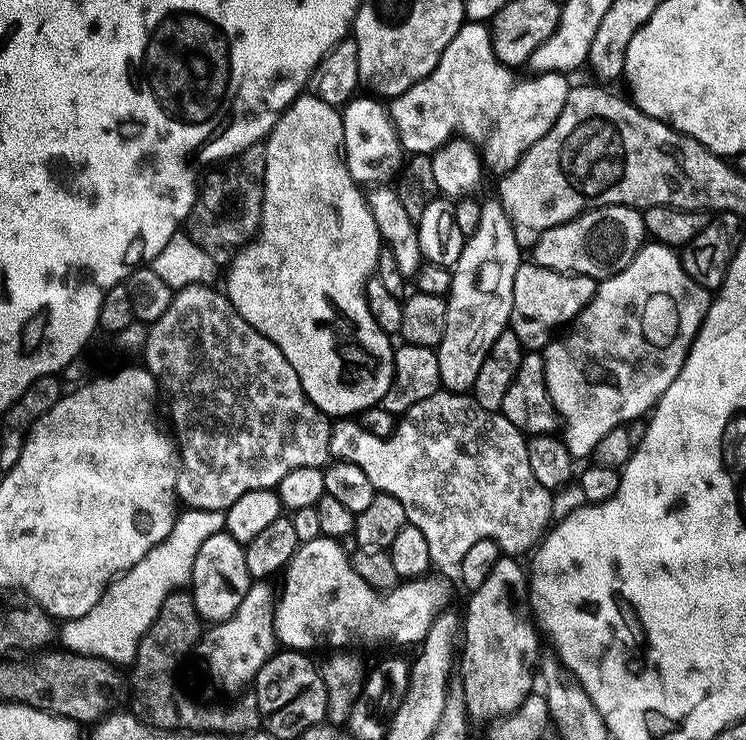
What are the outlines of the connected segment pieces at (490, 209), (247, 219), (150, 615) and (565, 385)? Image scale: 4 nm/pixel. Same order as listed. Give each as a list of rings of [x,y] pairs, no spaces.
[[[499,199],[484,200],[480,205],[478,230],[467,237],[464,249],[458,262],[452,265],[452,290],[447,297],[445,333],[436,349],[438,358],[438,374],[441,385],[449,392],[471,393],[474,378],[478,378],[478,369],[486,362],[486,354],[490,354],[490,346],[498,339],[498,334],[509,331],[510,310],[514,302],[514,274],[518,274],[518,266],[522,262],[522,249],[514,238],[514,230],[506,210]]]
[[[258,143],[251,144],[244,152],[209,167],[203,173],[196,203],[192,205],[192,212],[186,221],[186,231],[221,266],[227,265],[234,253],[249,243],[260,230],[265,170],[264,144]]]
[[[197,508],[181,511],[176,517],[170,534],[146,558],[134,562],[130,570],[126,570],[109,584],[108,588],[94,602],[94,607],[82,618],[63,621],[58,632],[60,640],[69,652],[77,652],[83,656],[100,656],[103,660],[121,662],[135,661],[140,640],[150,630],[150,626],[158,618],[158,610],[162,602],[172,592],[183,589],[192,579],[194,558],[198,558],[198,549],[210,534],[224,531],[224,513],[207,512]]]
[[[655,242],[645,243],[626,270],[597,283],[596,297],[576,315],[568,330],[572,332],[565,331],[542,350],[548,393],[562,425],[564,445],[573,458],[591,457],[610,430],[651,413],[670,382],[678,378],[709,303],[709,289],[689,278],[679,255]]]

